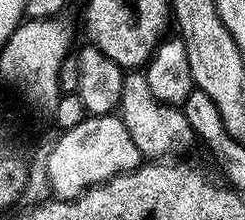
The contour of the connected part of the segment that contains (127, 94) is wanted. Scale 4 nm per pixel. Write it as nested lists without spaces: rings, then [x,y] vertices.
[[[140,71],[127,72],[122,78],[118,116],[124,121],[125,129],[131,134],[136,149],[140,151],[143,158],[150,161],[178,157],[174,155],[188,150],[196,141],[185,112],[181,108],[169,106],[154,98],[151,89],[148,88],[145,74]]]

